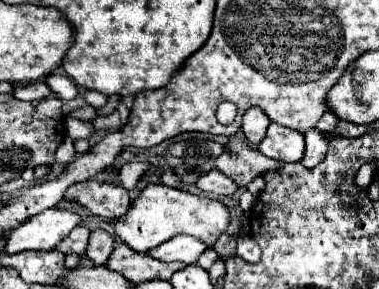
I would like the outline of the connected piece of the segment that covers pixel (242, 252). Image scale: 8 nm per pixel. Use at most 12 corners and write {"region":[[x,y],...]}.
{"region":[[252,238],[238,242],[236,254],[246,262],[260,260],[260,246]]}

